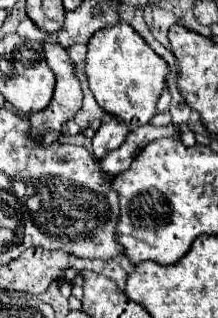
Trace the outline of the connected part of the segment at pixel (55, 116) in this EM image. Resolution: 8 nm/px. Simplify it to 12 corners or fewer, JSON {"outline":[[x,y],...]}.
{"outline":[[44,42],[56,90],[46,110],[30,114],[28,134],[48,146],[82,106],[66,50]]}

